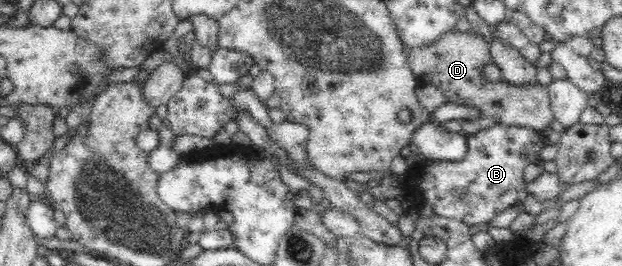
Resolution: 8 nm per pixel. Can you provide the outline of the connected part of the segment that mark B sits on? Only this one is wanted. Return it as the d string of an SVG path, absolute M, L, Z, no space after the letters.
M497 123L481 129L477 133L465 134L467 153L465 157L455 162L425 159L421 164L409 167L401 176L403 179L413 179L413 189L420 193L424 203L428 203L435 214L441 217L465 222L468 226L489 223L505 209L519 204L528 195L523 170L530 163L540 160L539 151L543 149L545 141L539 131L526 125L499 125Z

